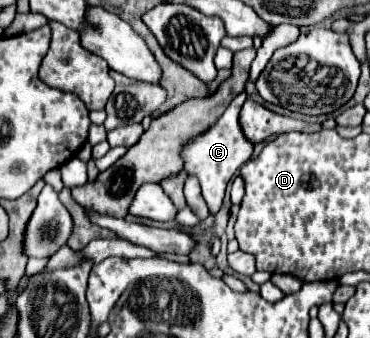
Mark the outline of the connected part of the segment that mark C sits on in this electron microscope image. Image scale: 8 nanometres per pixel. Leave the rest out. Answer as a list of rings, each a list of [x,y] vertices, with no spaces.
[[[243,90],[227,106],[225,114],[213,126],[209,126],[209,130],[201,132],[193,140],[189,138],[189,142],[185,142],[181,146],[181,158],[183,158],[185,170],[187,170],[189,176],[197,176],[197,180],[201,184],[201,194],[203,194],[211,214],[219,212],[219,208],[223,204],[223,198],[225,198],[227,184],[231,182],[237,168],[241,168],[253,154],[253,144],[245,138],[245,134],[241,130],[241,124],[239,124],[239,112],[241,112],[241,106],[243,106],[245,98],[247,98],[247,94]]]

